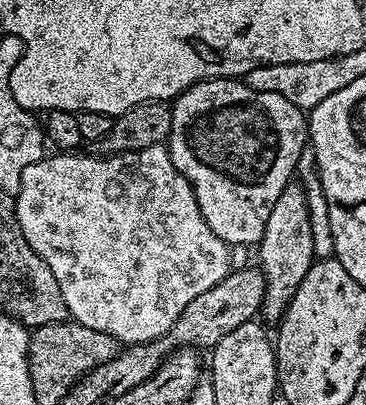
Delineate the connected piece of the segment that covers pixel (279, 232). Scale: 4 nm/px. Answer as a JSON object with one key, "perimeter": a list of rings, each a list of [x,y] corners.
{"perimeter":[[[292,182],[281,190],[273,210],[269,210],[269,222],[265,222],[265,234],[257,245],[259,251],[258,267],[267,279],[261,316],[264,321],[278,322],[283,319],[287,303],[297,294],[301,278],[309,274],[317,257],[313,250],[313,226],[309,222],[309,206],[305,202],[305,190],[298,182]]]}

